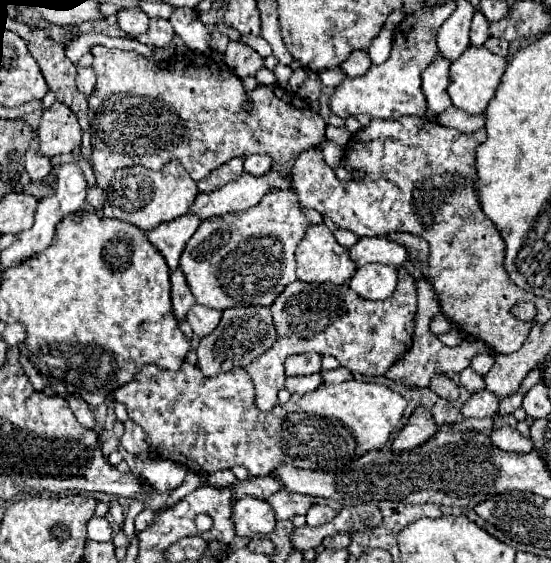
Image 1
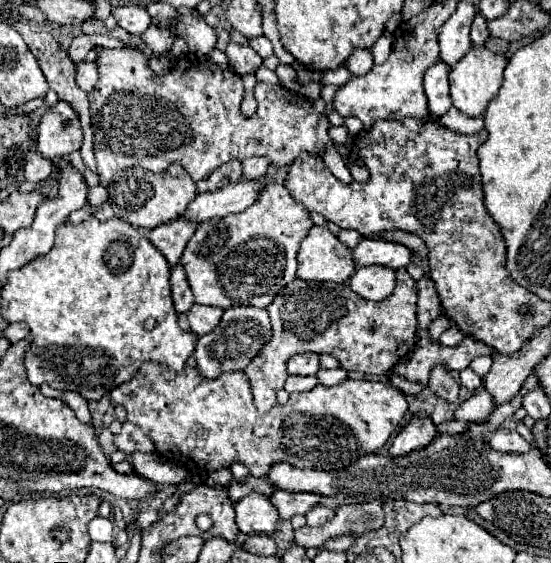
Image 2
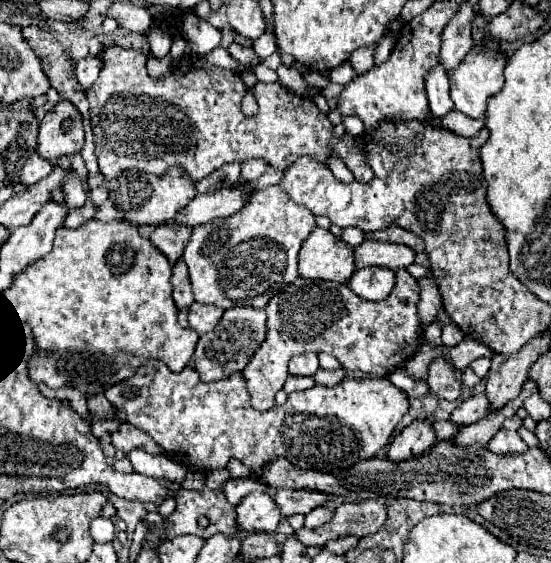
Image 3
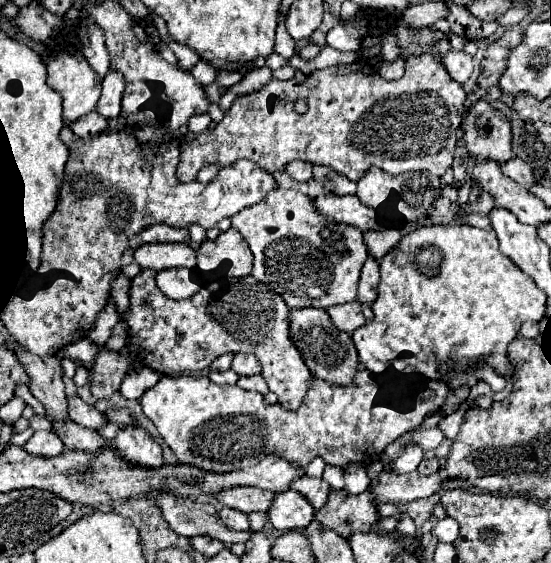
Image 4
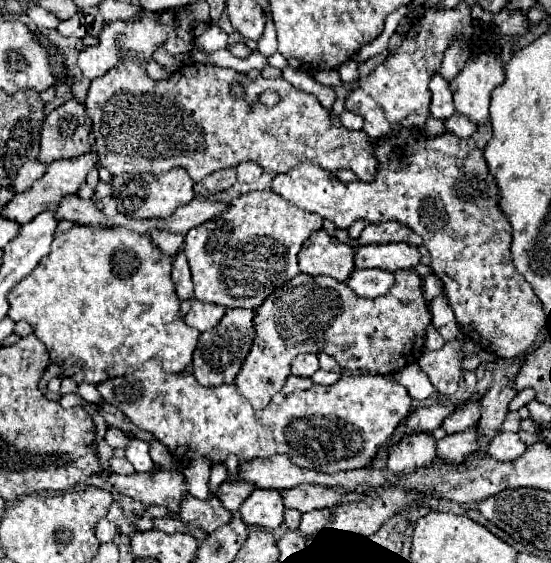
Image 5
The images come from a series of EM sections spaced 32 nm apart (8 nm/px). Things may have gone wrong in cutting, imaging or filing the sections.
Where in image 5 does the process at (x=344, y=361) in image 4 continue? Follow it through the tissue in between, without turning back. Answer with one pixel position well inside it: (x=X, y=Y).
(x=219, y=357)

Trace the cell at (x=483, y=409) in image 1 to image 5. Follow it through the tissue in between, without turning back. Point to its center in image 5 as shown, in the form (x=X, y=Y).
(x=466, y=418)

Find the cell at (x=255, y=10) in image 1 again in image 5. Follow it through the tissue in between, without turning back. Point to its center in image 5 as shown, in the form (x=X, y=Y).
(x=246, y=15)

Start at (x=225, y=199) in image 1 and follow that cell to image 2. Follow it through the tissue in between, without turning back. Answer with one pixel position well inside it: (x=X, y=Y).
(x=239, y=197)

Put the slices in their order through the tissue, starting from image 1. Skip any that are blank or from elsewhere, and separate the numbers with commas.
1, 2, 3, 4, 5

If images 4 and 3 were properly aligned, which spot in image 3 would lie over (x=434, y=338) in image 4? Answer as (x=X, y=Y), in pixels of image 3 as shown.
(x=116, y=338)

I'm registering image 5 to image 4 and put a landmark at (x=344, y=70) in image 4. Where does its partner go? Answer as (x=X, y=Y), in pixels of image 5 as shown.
(x=206, y=70)

